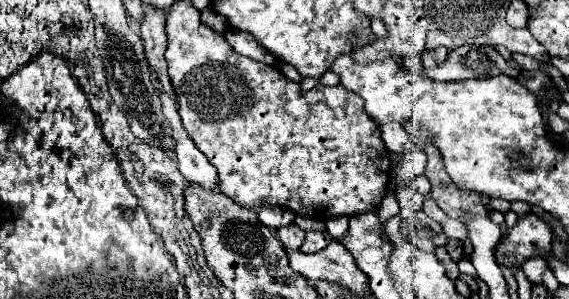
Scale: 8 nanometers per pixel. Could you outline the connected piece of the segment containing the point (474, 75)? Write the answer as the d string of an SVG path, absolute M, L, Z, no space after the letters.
M463 45L449 51L443 65L423 69L425 77L435 81L461 81L461 79L487 79L493 75L517 75L507 61L491 47Z

